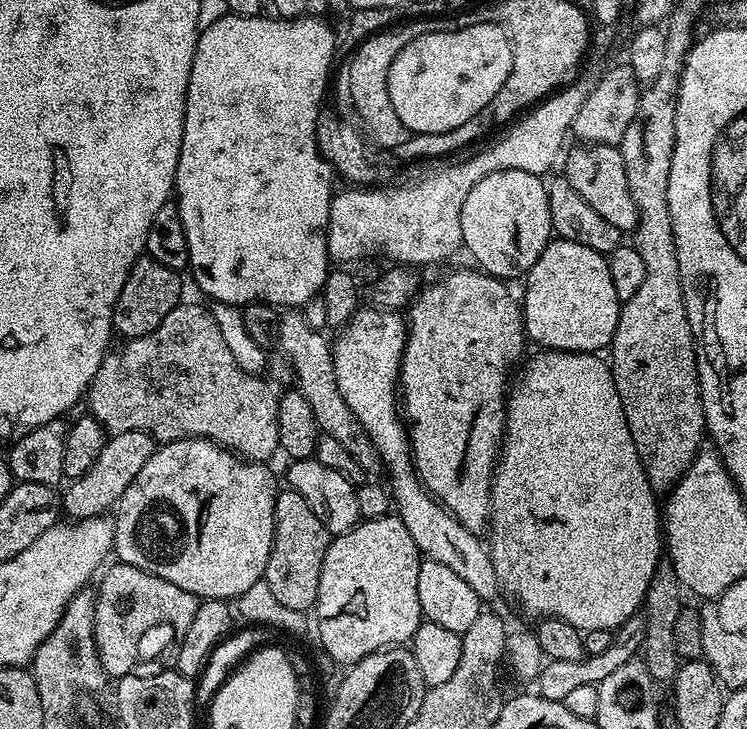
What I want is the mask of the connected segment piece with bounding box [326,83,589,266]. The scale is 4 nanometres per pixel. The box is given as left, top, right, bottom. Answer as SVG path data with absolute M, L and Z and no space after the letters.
M587 83L571 84L525 111L507 129L505 136L498 137L489 148L474 153L469 160L458 161L453 168L432 172L417 184L404 184L401 188L352 186L349 192L337 191L330 202L326 229L329 257L336 261L385 256L388 262L409 266L440 264L450 259L456 251L461 251L464 242L462 202L466 202L466 194L470 194L482 178L502 170L522 170L543 177L544 172L553 171L556 159L558 164L565 151L564 139L569 139L574 118L588 97Z

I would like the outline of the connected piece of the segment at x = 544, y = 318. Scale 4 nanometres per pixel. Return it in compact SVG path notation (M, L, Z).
M553 238L549 240L548 244L542 250L542 254L538 258L538 262L534 262L534 266L526 273L524 284L524 300L522 296L522 311L524 313L524 331L527 339L532 340L544 350L551 350L554 352L590 352L593 354L599 353L601 350L607 349L614 338L614 330L618 326L618 318L620 317L620 306L622 301L618 298L618 294L614 294L614 282L610 278L610 266L608 265L605 253L595 252L590 250L590 246L582 246L578 242L570 242L569 240L562 240Z

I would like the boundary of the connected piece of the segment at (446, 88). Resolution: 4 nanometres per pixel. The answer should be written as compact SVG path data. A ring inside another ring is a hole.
M488 23L492 24L468 24L465 28L456 26L446 32L422 34L402 46L398 58L394 58L390 66L388 89L390 102L398 118L402 118L402 126L406 126L409 133L442 134L446 130L454 130L454 126L470 122L470 118L491 104L494 94L502 90L502 82L510 78L512 69L512 40L503 23Z

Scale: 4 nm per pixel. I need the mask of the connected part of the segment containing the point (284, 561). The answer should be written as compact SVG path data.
M291 490L277 491L274 506L274 538L263 579L270 586L274 598L282 602L282 606L290 606L290 610L302 613L315 609L322 562L326 558L329 543L330 533L326 526L322 526L318 514L310 510L306 498Z

